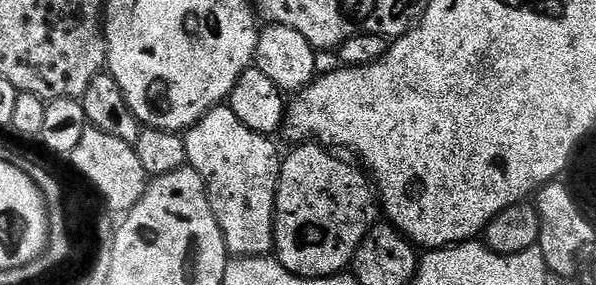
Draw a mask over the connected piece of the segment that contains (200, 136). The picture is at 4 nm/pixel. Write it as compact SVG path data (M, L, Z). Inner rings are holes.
M229 105L215 107L201 121L197 121L183 135L187 166L193 168L203 179L209 197L209 205L213 209L213 217L217 217L217 225L221 225L221 233L225 237L228 256L240 259L267 257L275 250L275 194L279 184L279 165L281 151L275 148L275 139L253 133L249 125L237 118L237 113Z

